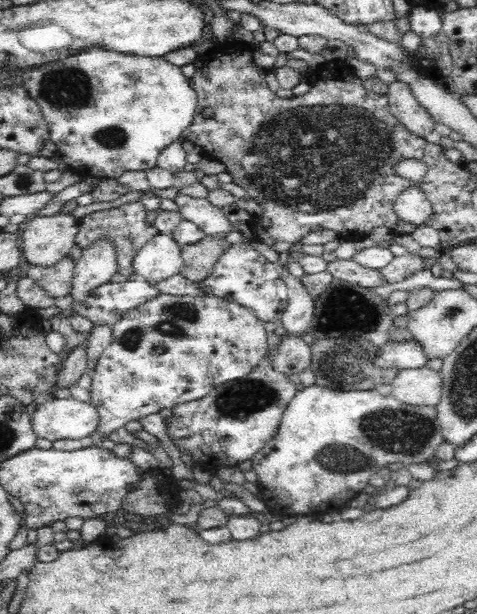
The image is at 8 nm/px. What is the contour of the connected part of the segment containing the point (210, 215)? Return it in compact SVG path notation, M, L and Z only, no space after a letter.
M178 194L174 201L178 204L182 220L190 220L207 236L227 236L235 230L234 226L225 217L221 208L215 206L206 198L194 198Z

